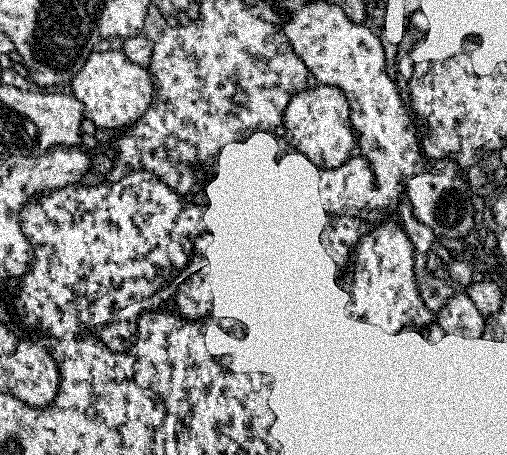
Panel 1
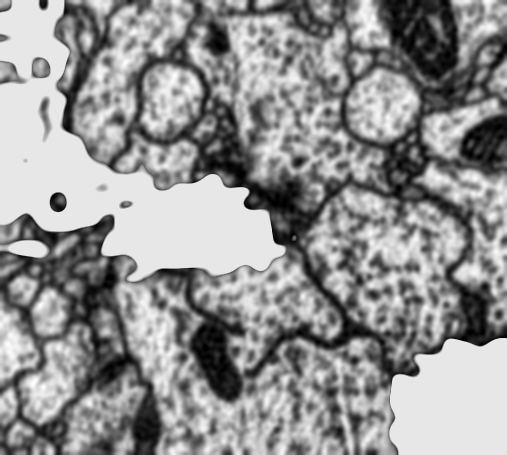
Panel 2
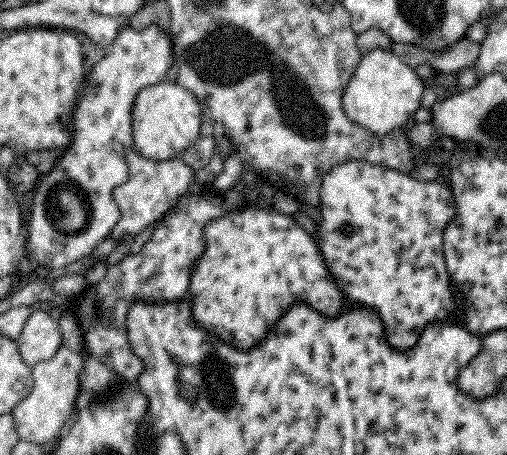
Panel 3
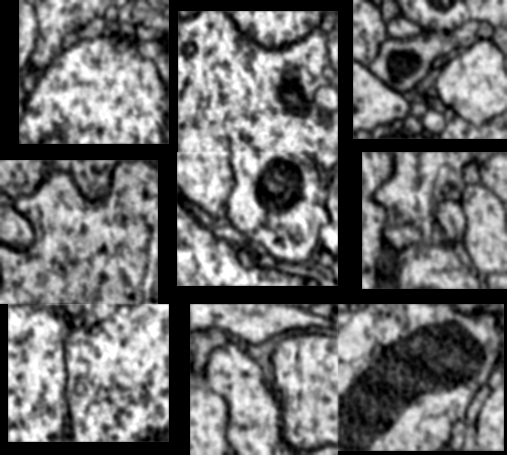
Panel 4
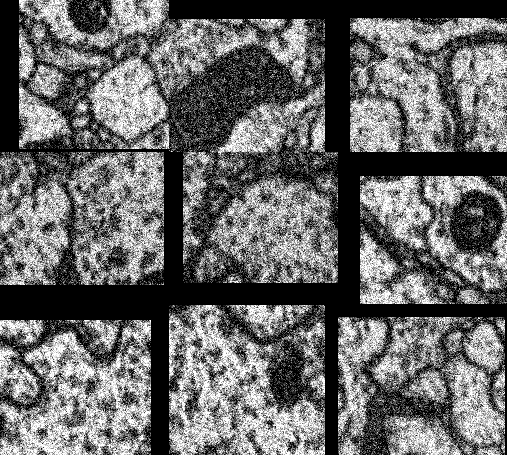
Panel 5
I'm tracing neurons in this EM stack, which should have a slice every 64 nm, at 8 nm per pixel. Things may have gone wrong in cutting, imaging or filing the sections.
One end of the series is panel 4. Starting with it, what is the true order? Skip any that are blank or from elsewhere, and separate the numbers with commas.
4, 5, 3, 2, 1

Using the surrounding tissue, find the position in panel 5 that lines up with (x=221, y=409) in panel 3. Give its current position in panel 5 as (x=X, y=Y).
(x=286, y=403)

